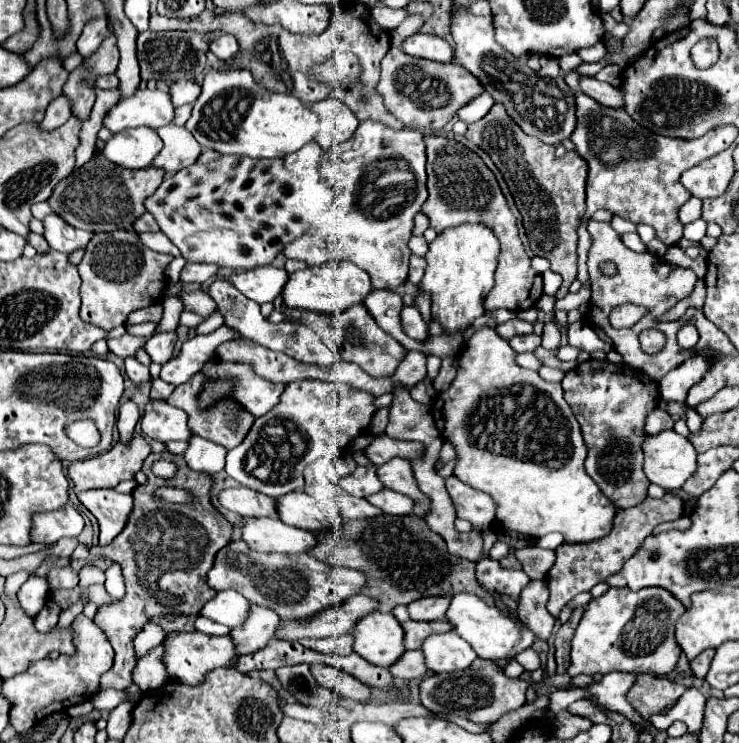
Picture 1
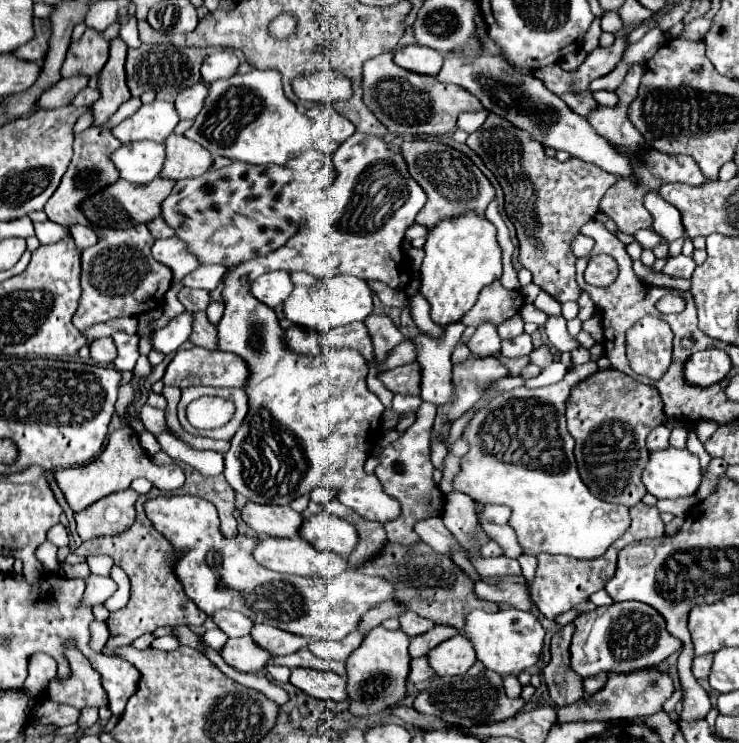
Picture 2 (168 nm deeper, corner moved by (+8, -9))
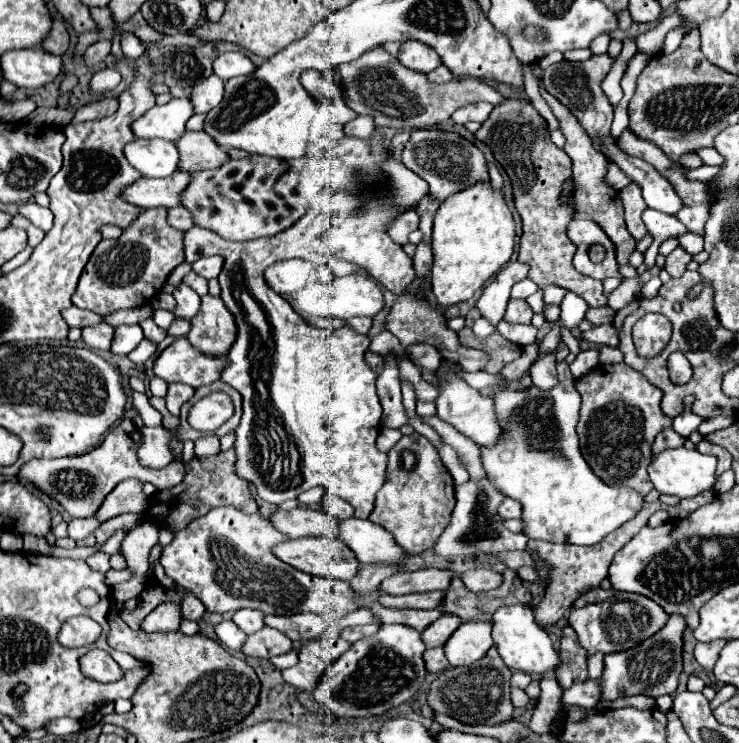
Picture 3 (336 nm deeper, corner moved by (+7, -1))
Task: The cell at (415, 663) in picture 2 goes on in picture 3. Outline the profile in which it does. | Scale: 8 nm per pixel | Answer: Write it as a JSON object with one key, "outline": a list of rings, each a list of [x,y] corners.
{"outline":[[[426,649],[424,653],[424,661],[426,661],[426,669],[430,673],[438,673],[438,671],[444,671],[448,667],[448,659],[444,655],[444,649]]]}

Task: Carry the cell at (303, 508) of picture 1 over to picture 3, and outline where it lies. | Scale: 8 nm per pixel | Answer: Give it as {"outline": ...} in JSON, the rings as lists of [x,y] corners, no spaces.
{"outline":[[[368,519],[340,521],[340,539],[356,553],[362,563],[400,565],[408,557],[404,549],[394,541],[392,533]]]}

